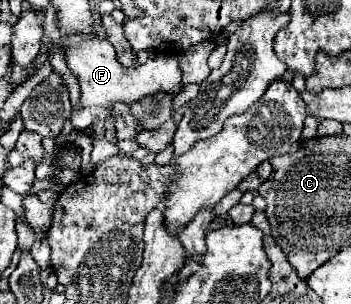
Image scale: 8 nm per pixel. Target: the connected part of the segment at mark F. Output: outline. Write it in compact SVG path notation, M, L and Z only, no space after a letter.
M62 36L62 50L68 62L68 68L80 82L80 106L112 106L116 102L134 104L142 98L154 96L158 92L164 94L180 94L182 86L182 72L176 56L160 54L150 58L146 64L124 68L114 54L114 46L102 38L86 38L86 36Z

